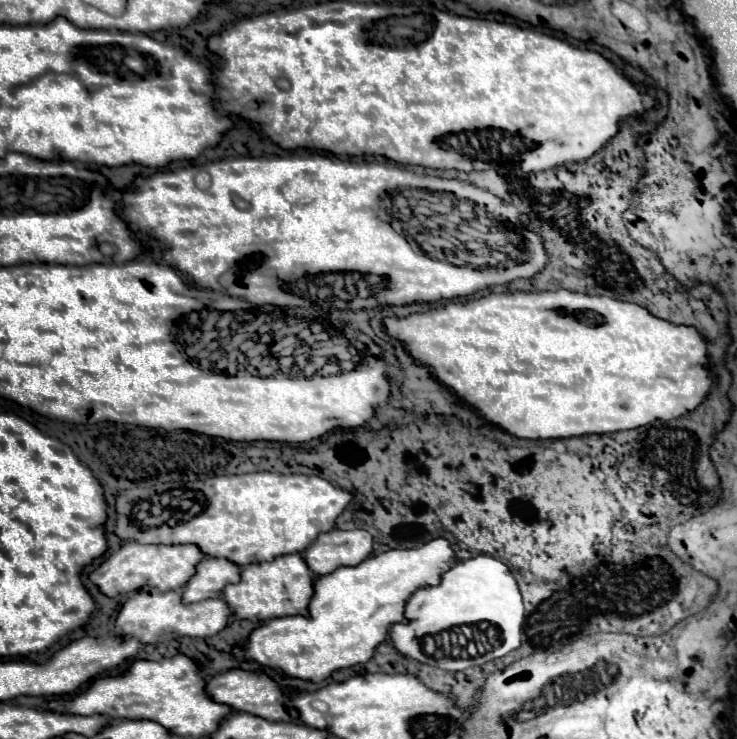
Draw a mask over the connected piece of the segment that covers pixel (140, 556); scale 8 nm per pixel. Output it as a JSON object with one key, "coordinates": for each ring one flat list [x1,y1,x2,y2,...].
{"coordinates":[[124,542,122,548,114,554,110,554,94,572,90,572,88,578,108,598,116,598,116,596,130,594,130,592,144,590,144,588,158,588,160,592,180,590,186,584,186,580,194,574,194,568,202,558,204,558,204,554,194,544,144,546,144,544,136,544,136,542]]}

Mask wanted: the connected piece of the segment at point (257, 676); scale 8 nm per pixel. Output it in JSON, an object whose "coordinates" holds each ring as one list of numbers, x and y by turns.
{"coordinates":[[228,670,224,674,216,674,206,680,206,696,212,702,226,704,234,712,246,712,252,716,260,716,268,722,294,722,296,710,284,708,284,692,264,674,260,672,244,672,244,670]]}

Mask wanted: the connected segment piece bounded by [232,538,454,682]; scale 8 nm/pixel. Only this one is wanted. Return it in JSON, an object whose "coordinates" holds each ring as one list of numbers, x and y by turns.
{"coordinates":[[444,538,432,540,420,548,412,550,388,550,378,556,366,558,362,564,352,568,338,568,332,574,320,576,314,582,314,596,308,604,308,616,284,616,274,618,258,628,254,628,244,646,234,646,232,656,236,660,258,662,260,666,274,668,286,678,300,678,308,682,322,682,334,670,356,666,368,662,374,648,386,640,388,628,394,622,404,622,404,604,410,594,422,586,432,586,440,582,442,572,454,564,454,552]]}

